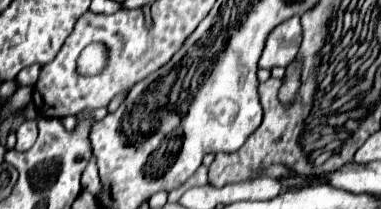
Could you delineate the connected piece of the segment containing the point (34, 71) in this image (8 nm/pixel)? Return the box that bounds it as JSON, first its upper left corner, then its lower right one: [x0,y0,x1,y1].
[16,65,40,87]

